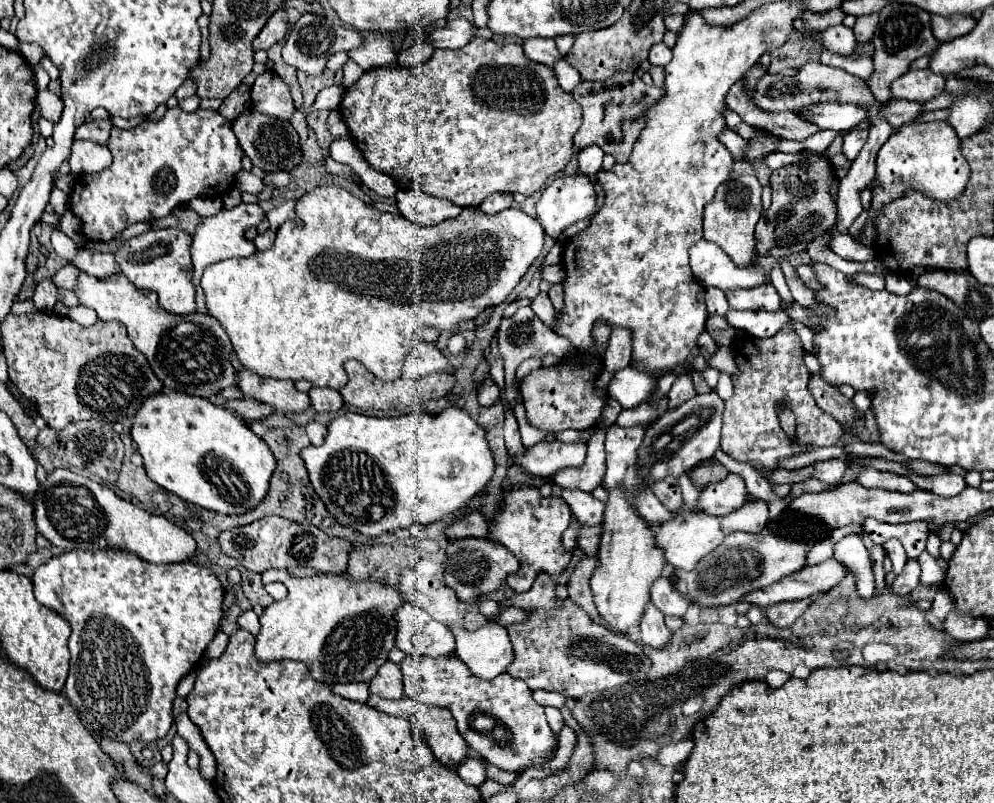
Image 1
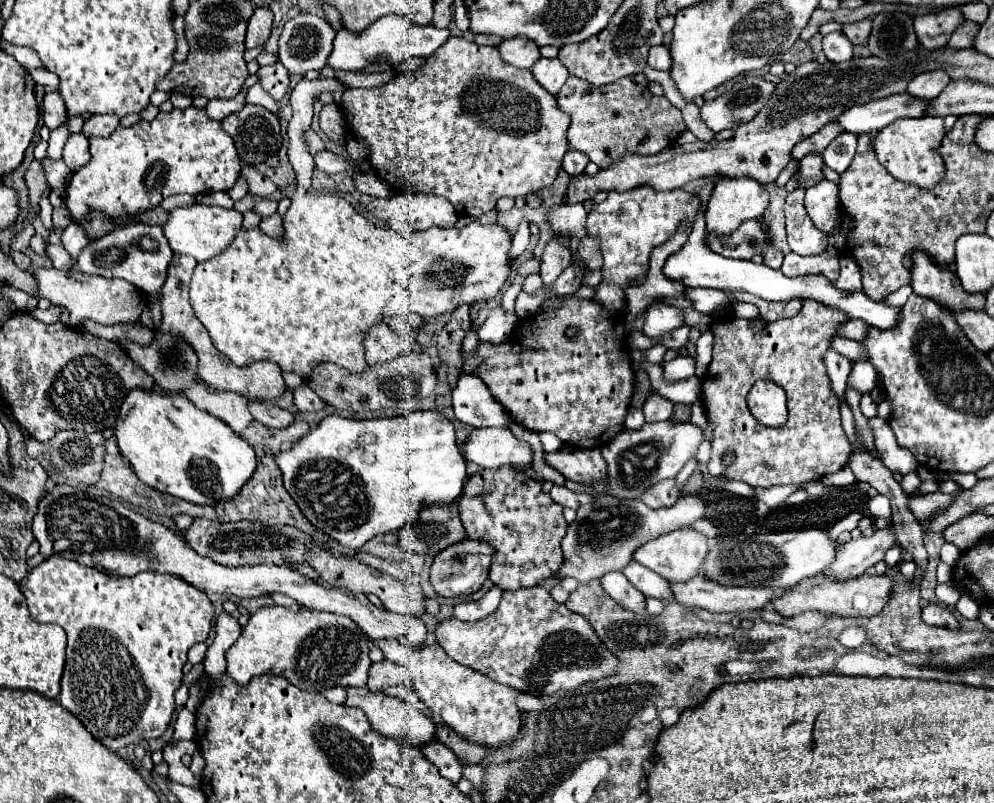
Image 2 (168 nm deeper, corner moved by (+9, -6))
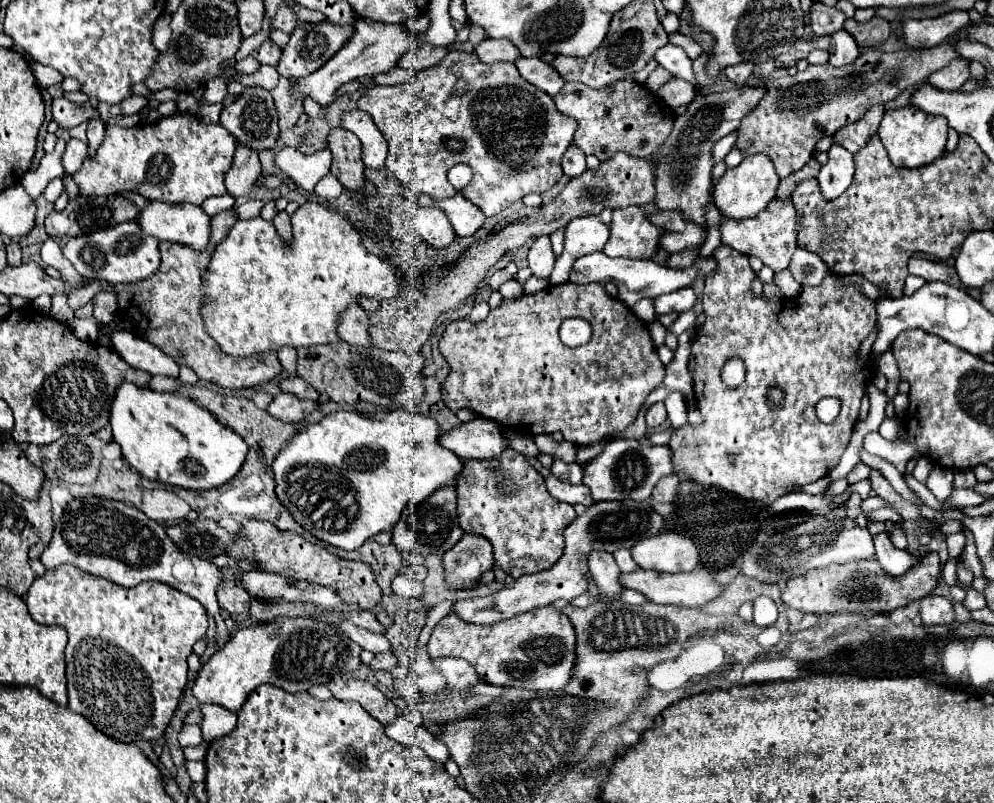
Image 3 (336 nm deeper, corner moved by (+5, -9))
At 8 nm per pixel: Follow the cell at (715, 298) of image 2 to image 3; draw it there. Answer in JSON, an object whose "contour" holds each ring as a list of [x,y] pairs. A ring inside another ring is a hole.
{"contour":[[[684,287],[684,289],[678,289],[676,293],[670,293],[670,295],[664,295],[664,297],[658,297],[656,303],[654,303],[654,311],[656,315],[664,315],[664,313],[672,313],[672,311],[690,311],[694,305],[696,305],[696,291],[692,287]]]}

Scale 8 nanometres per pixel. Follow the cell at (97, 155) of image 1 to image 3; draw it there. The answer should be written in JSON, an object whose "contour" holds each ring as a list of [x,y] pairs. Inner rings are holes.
{"contour":[[[70,139],[66,143],[66,151],[64,151],[64,157],[62,157],[66,173],[74,175],[82,167],[86,157],[88,157],[88,145],[80,139]]]}

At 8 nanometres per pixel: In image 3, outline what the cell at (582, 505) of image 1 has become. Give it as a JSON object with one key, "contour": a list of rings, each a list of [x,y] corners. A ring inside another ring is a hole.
{"contour":[[[550,475],[546,479],[546,487],[548,487],[548,493],[558,501],[564,501],[570,505],[582,503],[586,507],[590,507],[594,503],[586,485],[570,485],[570,483],[564,483],[564,481],[556,479],[554,475]]]}

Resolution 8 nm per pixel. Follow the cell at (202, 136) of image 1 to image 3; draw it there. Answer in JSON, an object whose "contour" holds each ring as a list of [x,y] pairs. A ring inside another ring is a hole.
{"contour":[[[174,113],[170,117],[162,117],[156,123],[136,125],[132,129],[124,129],[120,125],[106,127],[106,135],[102,145],[98,147],[94,157],[88,157],[80,171],[74,173],[74,181],[82,197],[88,195],[122,195],[138,193],[150,201],[164,203],[194,203],[202,205],[204,199],[212,195],[226,195],[226,173],[232,167],[232,159],[236,153],[236,139],[222,125],[208,125],[190,113]]]}

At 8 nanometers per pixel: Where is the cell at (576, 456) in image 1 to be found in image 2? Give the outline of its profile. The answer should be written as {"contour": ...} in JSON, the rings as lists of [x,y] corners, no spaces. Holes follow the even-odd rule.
{"contour":[[[508,428],[472,430],[464,440],[466,460],[482,468],[498,468],[502,464],[530,464],[532,450],[528,442],[518,440]]]}

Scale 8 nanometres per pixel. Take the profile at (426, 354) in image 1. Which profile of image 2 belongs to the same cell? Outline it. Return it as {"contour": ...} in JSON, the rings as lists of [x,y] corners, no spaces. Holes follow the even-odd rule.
{"contour":[[[376,324],[368,328],[368,334],[364,336],[364,356],[368,364],[376,362],[388,362],[402,354],[402,346],[398,342],[398,336],[384,324]]]}

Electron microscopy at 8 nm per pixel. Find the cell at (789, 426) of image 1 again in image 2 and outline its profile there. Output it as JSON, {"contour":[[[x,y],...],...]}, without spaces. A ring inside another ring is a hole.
{"contour":[[[758,380],[752,386],[748,392],[748,406],[760,424],[782,426],[788,418],[784,388],[772,380]]]}

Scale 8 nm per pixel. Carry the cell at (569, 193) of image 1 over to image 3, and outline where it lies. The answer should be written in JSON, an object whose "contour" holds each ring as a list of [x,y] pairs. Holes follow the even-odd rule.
{"contour":[[[578,217],[566,227],[566,247],[560,259],[556,259],[554,271],[550,275],[550,285],[566,283],[576,259],[602,251],[610,237],[610,229],[600,221],[600,217]]]}

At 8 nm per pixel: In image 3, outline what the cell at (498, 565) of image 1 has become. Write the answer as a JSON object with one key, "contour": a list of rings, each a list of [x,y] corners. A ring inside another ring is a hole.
{"contour":[[[464,535],[446,555],[444,573],[452,589],[472,589],[478,585],[480,575],[492,569],[492,545],[480,535]]]}

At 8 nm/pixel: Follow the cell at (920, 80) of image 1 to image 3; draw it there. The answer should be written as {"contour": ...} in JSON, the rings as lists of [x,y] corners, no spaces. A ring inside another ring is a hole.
{"contour":[[[956,59],[952,61],[952,65],[946,65],[944,69],[938,69],[936,73],[932,73],[926,81],[930,85],[934,85],[940,91],[960,91],[960,87],[968,81],[968,59]]]}

